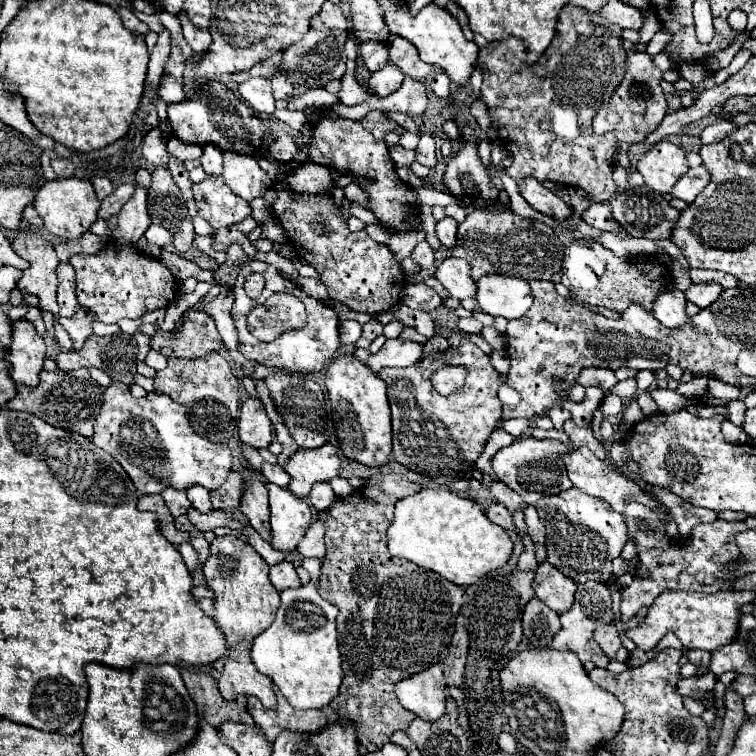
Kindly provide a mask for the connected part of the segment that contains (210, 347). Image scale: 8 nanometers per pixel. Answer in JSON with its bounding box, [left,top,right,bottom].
[150,307,222,357]

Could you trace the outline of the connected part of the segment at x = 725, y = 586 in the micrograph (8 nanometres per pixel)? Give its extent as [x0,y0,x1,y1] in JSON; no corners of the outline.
[620,497,746,621]

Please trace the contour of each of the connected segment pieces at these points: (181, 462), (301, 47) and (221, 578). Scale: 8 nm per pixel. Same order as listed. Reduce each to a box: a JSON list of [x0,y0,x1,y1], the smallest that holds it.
[[92,381,232,495],[272,1,350,99],[204,535,280,709]]

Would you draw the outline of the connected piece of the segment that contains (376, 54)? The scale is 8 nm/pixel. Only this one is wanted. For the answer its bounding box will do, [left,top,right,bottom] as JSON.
[360,41,388,73]

